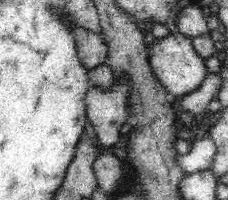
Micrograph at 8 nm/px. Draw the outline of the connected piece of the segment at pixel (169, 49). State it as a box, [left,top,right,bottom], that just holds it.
[149,31,207,97]

